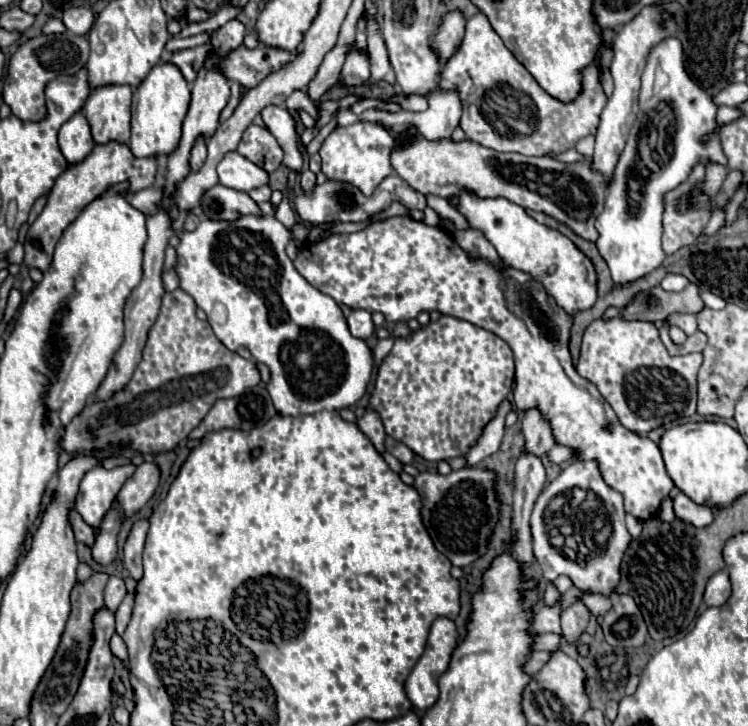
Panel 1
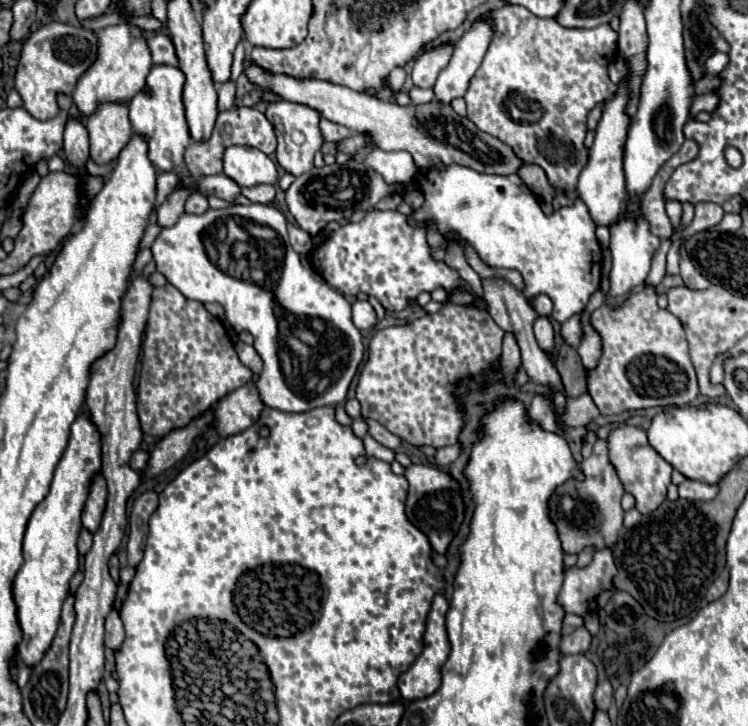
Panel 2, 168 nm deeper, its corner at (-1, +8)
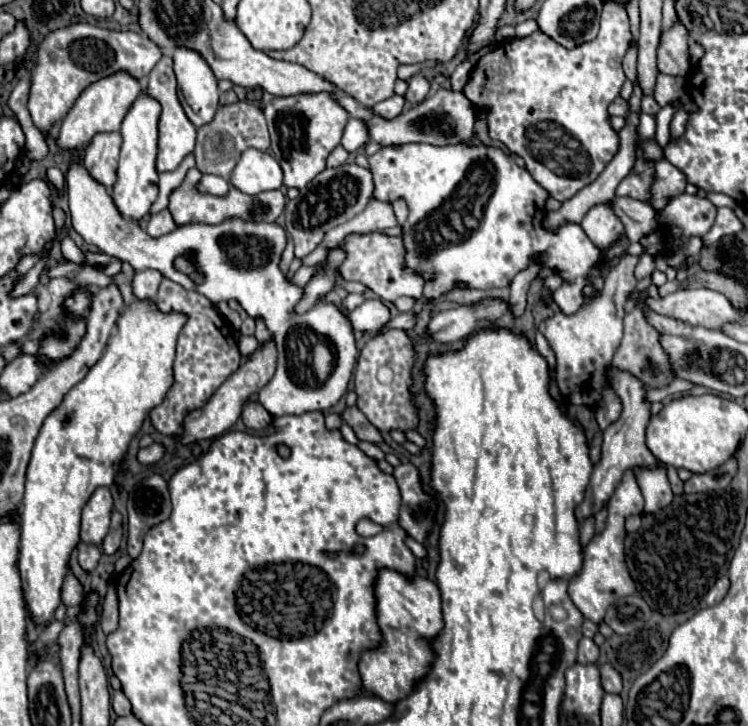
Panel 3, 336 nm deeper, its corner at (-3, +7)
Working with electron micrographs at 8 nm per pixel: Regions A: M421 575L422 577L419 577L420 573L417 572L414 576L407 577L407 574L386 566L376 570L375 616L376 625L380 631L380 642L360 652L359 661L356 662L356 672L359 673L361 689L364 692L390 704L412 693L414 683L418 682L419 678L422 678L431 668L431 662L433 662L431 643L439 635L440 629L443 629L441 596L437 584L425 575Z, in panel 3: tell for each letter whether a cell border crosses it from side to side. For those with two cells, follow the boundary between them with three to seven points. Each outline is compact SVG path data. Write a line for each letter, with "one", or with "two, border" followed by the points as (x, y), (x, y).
A: one

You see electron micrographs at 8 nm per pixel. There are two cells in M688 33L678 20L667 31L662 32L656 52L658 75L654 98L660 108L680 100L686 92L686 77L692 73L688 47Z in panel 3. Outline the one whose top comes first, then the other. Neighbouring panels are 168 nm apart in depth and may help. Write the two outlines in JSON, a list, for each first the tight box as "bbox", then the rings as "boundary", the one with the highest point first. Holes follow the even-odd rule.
[{"bbox":[656,20,693,77],"boundary":[[[678,20],[667,31],[662,32],[656,52],[658,73],[674,77],[689,77],[693,63],[690,62],[688,33]]]},{"bbox":[654,73,686,108],"boundary":[[[658,73],[654,98],[660,108],[672,104],[673,100],[680,100],[686,92],[686,77],[674,77]]]}]

